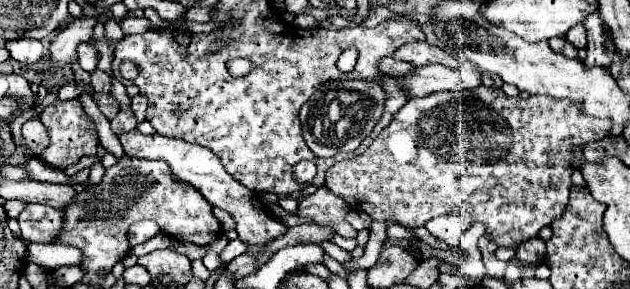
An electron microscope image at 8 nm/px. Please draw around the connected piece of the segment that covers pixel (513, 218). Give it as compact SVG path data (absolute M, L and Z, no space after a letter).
M480 85L478 89L466 89L466 91L438 91L438 93L430 93L426 97L410 97L406 101L406 105L394 115L394 121L390 121L390 125L386 129L382 129L382 133L372 141L372 145L358 157L348 159L348 161L340 161L336 165L332 165L326 171L326 187L336 193L338 197L342 197L354 211L364 211L368 213L373 223L370 227L370 237L366 244L364 256L351 259L345 263L343 267L350 273L358 269L369 269L374 266L380 254L382 243L386 239L386 224L388 219L394 219L396 223L404 225L404 227L424 227L426 221L438 217L438 215L446 215L446 213L460 213L460 211L470 211L474 215L474 219L478 223L486 225L486 231L496 239L496 243L500 247L514 247L520 245L522 239L530 239L536 237L538 231L552 223L556 217L560 217L560 213L564 211L566 203L568 203L568 191L572 187L572 169L578 165L578 151L582 151L590 141L600 141L608 135L612 123L606 119L596 119L596 117L586 117L578 107L570 105L570 101L554 101L552 97L508 97L500 87L484 87Z

